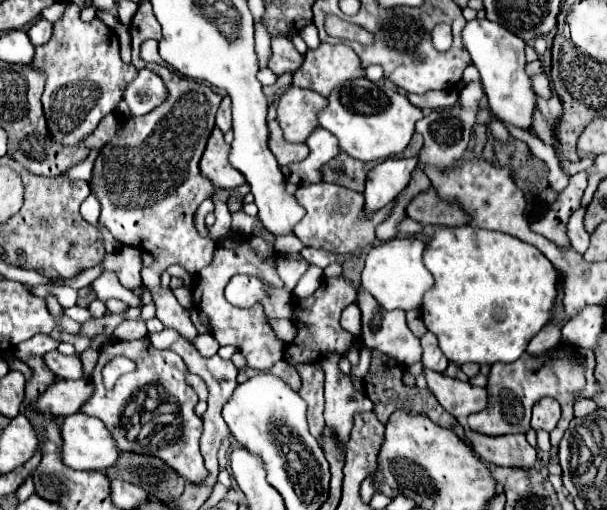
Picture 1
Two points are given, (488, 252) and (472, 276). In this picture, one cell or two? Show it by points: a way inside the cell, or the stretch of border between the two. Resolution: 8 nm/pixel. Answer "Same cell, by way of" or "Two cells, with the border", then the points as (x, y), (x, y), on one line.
Same cell, by way of (481, 267)

